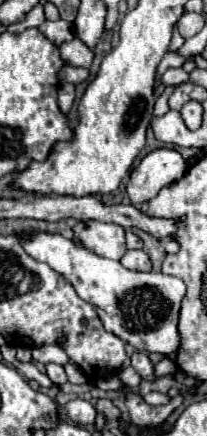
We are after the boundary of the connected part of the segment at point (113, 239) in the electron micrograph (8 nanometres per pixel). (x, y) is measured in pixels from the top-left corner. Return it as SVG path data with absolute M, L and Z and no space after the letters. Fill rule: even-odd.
M78 222L74 228L74 238L82 242L88 250L92 250L98 256L120 260L126 252L126 240L124 240L124 228L118 224L106 224L106 222Z

